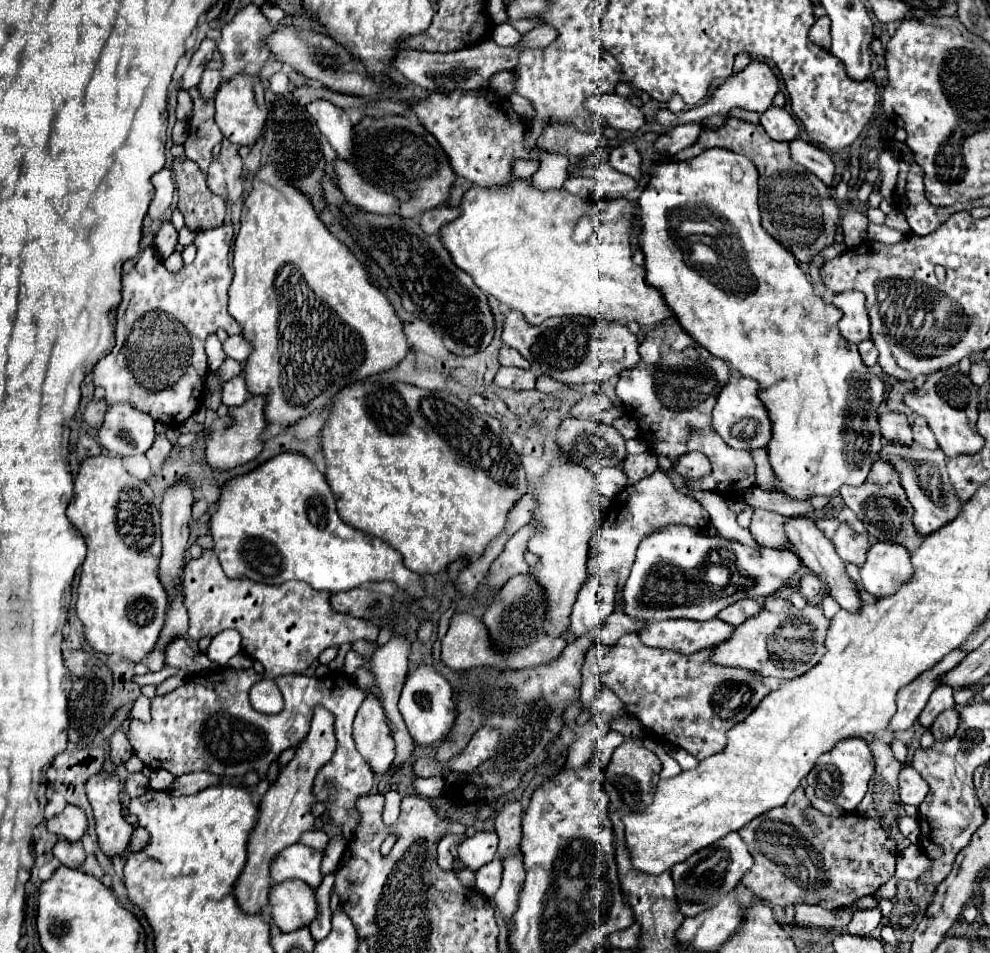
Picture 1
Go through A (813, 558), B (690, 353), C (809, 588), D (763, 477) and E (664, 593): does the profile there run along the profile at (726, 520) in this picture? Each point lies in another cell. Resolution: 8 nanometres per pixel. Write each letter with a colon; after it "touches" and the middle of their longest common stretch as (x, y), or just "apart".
A: apart
B: touches (717, 492)
C: apart
D: apart
E: touches (738, 541)

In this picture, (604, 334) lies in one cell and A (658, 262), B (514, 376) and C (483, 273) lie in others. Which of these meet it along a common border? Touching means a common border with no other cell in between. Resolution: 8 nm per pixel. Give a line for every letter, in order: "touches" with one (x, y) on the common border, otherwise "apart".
A: apart
B: touches (534, 371)
C: touches (567, 316)

